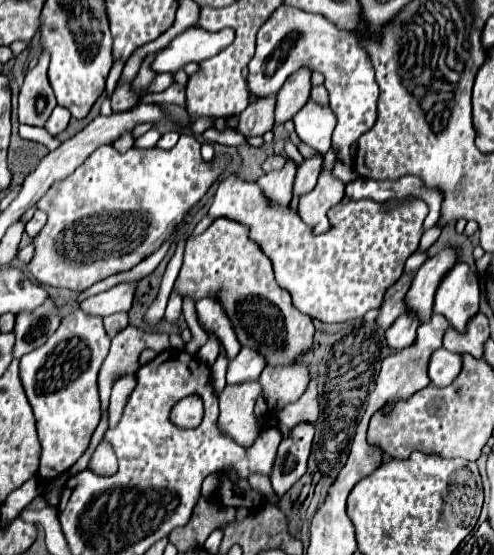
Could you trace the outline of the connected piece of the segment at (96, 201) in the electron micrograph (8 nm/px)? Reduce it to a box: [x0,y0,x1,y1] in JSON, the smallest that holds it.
[27,135,227,291]

